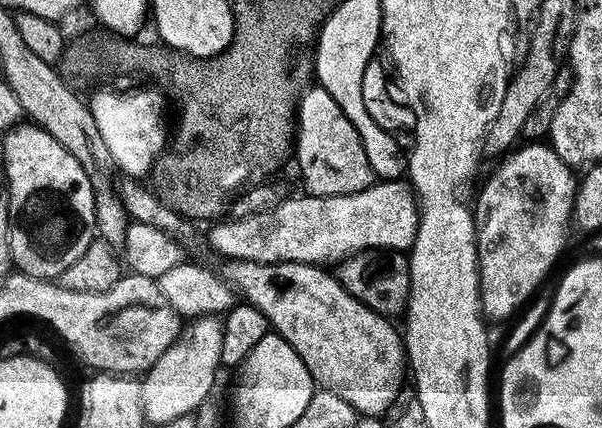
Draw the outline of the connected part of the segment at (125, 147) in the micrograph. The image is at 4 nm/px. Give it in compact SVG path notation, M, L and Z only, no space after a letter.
M152 89L125 90L122 94L101 90L94 98L88 99L89 111L95 116L95 124L99 124L99 136L103 136L107 152L111 152L114 167L134 180L144 179L144 174L146 177L152 171L157 157L165 151L167 145L166 99L160 89Z

